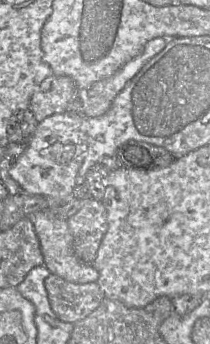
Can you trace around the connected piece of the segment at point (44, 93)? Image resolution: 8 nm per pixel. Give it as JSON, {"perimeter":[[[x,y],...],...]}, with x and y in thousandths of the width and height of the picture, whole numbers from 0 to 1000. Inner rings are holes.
{"perimeter":[[[243,215],[152,276],[143,317],[176,352],[195,355],[252,331],[314,323],[371,270],[376,259],[343,227]]]}

